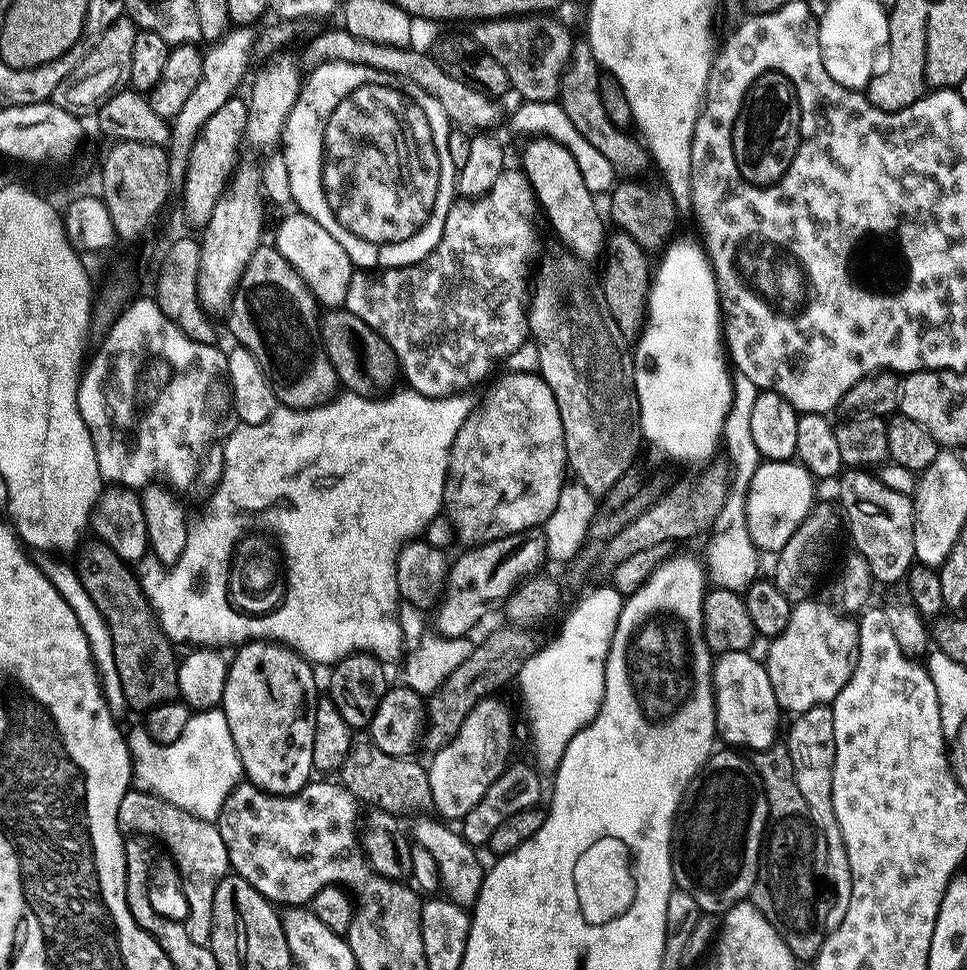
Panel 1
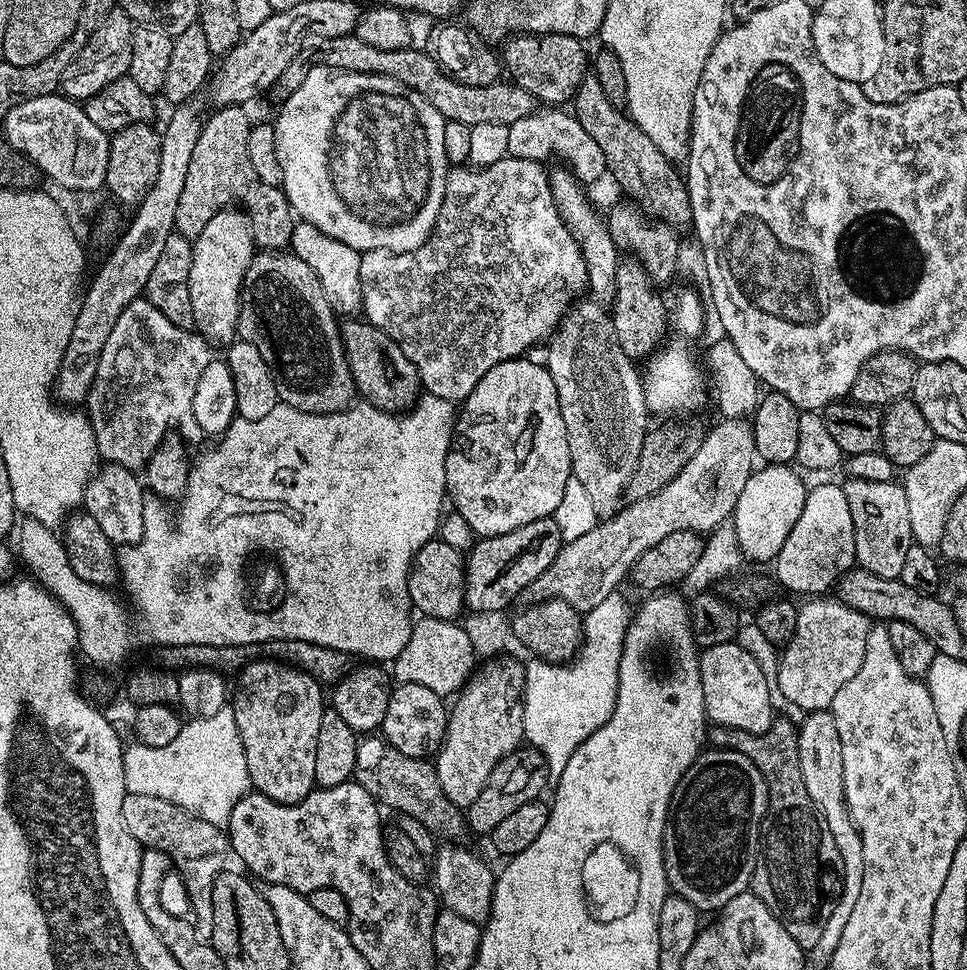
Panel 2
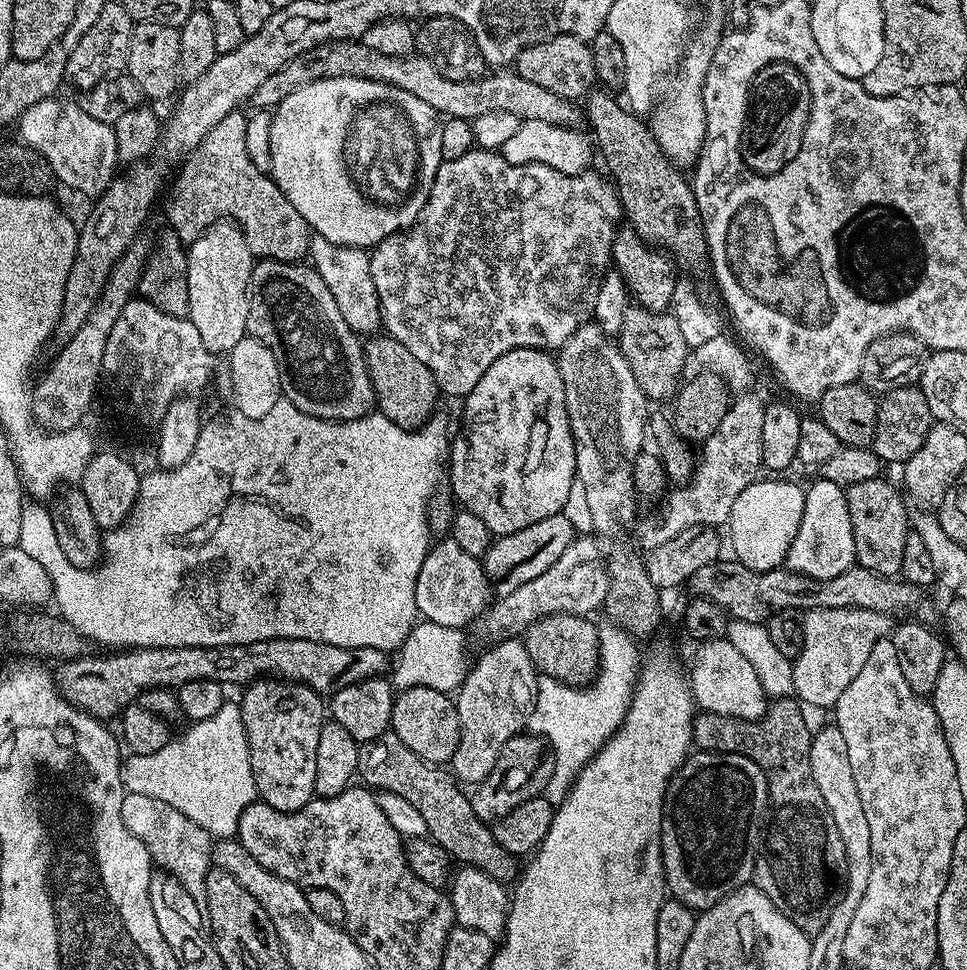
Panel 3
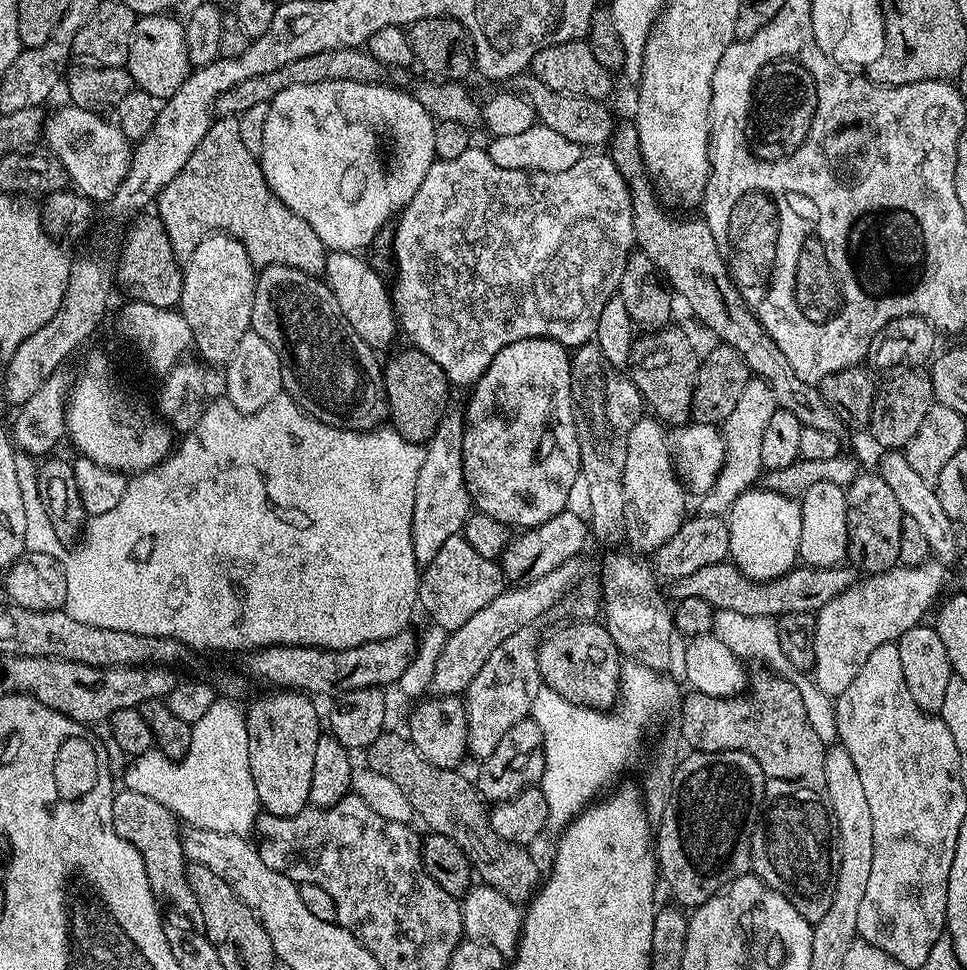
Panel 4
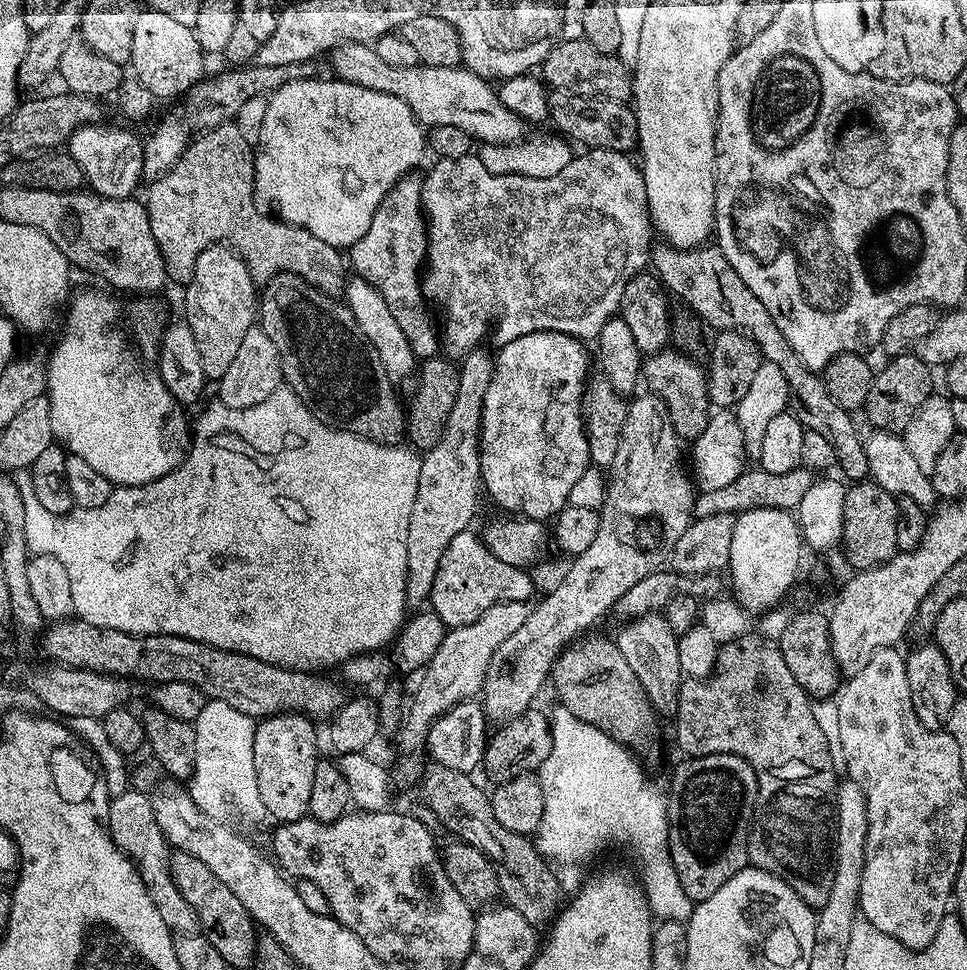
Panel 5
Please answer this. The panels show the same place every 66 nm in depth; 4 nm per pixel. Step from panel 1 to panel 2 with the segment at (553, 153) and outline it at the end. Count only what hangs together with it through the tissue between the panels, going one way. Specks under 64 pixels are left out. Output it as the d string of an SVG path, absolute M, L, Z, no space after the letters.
M556 166L560 168L551 169L548 172L548 185L550 186L550 194L554 198L556 208L560 212L560 217L564 219L564 225L568 227L568 233L576 239L576 244L580 247L582 258L586 262L586 274L588 275L587 291L590 293L591 299L595 300L601 306L611 305L614 298L614 274L616 273L616 265L618 263L618 249L615 242L610 238L610 230L608 229L605 217L600 216L592 209L592 204L588 201L585 185L576 179L575 174L569 172L567 167Z

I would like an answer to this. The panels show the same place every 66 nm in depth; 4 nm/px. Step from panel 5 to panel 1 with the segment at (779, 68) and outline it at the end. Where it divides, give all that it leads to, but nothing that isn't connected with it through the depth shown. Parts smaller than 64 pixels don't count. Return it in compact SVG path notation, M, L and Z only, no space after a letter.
M764 72L744 95L738 118L732 124L734 162L751 184L776 184L788 173L800 145L800 107L796 91L781 72Z

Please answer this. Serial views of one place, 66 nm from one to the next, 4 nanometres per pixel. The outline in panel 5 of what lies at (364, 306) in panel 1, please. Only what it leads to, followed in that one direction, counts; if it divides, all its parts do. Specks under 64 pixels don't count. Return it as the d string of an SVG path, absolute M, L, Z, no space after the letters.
M589 148L573 155L566 170L554 174L554 178L526 178L510 174L490 174L486 166L482 166L479 155L471 154L453 160L437 159L433 168L422 182L422 199L426 213L428 229L428 251L426 253L426 271L422 276L422 291L429 301L434 300L444 307L444 328L442 324L442 344L453 352L456 358L477 351L480 344L488 336L492 323L496 323L497 345L503 346L514 342L514 338L522 338L522 334L535 332L561 332L577 336L585 342L595 341L608 319L620 311L622 294L626 290L626 282L638 273L645 271L650 264L650 247L653 245L654 228L648 215L648 199L646 198L646 182L641 165L631 159L631 155L609 148Z

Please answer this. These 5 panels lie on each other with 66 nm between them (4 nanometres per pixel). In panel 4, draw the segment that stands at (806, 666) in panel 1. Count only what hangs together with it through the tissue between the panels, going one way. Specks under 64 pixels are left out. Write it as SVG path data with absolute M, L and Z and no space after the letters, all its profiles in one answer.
M935 558L913 568L897 566L861 579L838 594L838 598L826 602L826 606L815 613L816 629L812 635L810 675L816 679L817 690L825 692L829 698L841 696L846 686L858 678L858 670L862 670L866 658L870 658L878 646L899 641L906 630L921 623L928 607L941 599L944 568L945 565Z

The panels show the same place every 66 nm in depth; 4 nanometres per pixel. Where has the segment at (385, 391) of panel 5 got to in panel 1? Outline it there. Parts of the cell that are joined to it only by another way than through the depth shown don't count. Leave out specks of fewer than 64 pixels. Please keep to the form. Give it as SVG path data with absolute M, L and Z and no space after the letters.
M261 246L254 250L254 258L250 258L232 294L232 304L228 308L226 319L228 328L236 339L233 341L239 347L250 350L254 358L258 358L258 366L262 366L277 401L283 407L317 408L337 395L336 371L324 350L324 342L320 339L321 309L311 289L298 274L298 270L294 270L294 266L290 266L286 258L282 258L282 254L275 246Z

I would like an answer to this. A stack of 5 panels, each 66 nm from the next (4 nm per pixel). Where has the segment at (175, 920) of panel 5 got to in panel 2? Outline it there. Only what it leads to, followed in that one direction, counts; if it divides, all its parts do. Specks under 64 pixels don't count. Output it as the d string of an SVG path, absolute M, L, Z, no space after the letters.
M150 794L125 795L122 802L122 822L126 826L128 833L134 837L144 848L162 850L169 858L171 867L180 871L180 876L184 879L184 888L188 891L188 896L198 907L207 909L212 902L212 887L220 872L225 871L224 859L230 856L230 845L225 829L218 824L211 824L186 810L179 808L174 802L166 802L162 798L154 798Z

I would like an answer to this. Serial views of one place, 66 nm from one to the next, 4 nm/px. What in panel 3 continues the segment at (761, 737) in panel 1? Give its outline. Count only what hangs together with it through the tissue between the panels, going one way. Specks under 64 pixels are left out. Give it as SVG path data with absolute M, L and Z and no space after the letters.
M726 638L705 640L697 648L700 649L692 660L692 672L690 668L693 701L705 712L722 714L735 720L760 719L770 700L765 696L762 682L758 682L758 674L754 674L750 662L746 662L742 653L735 646L730 646Z

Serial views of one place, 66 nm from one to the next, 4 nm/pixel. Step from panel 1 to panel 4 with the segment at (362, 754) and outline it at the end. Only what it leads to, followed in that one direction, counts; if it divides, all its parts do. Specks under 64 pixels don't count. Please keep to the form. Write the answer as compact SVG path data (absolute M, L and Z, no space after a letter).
M386 730L371 747L366 750L367 767L391 778L402 789L402 794L410 798L410 806L417 817L429 824L431 831L438 836L450 838L466 854L475 875L489 888L498 890L510 902L524 906L536 895L542 883L542 868L536 865L529 849L514 845L500 838L494 832L485 801L477 792L477 785L463 776L463 771L442 768L426 762L412 741L403 733Z

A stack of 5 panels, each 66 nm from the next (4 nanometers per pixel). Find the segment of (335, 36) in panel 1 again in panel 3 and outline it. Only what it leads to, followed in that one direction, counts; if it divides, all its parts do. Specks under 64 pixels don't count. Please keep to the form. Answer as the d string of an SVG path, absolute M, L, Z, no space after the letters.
M363 39L331 40L298 54L298 58L290 58L286 66L274 70L274 74L270 74L270 78L266 78L266 82L262 82L258 90L254 90L250 99L251 107L256 110L275 110L282 98L322 78L366 78L370 82L382 82L386 86L406 90L406 94L414 94L414 98L422 98L426 106L430 106L444 118L474 121L478 114L505 112L514 114L521 122L537 120L575 129L579 129L582 124L582 108L579 103L562 99L558 94L522 78L514 70L496 70L481 76L479 80L451 80L443 76L434 66L434 62L430 62L425 56L381 54L370 50Z

